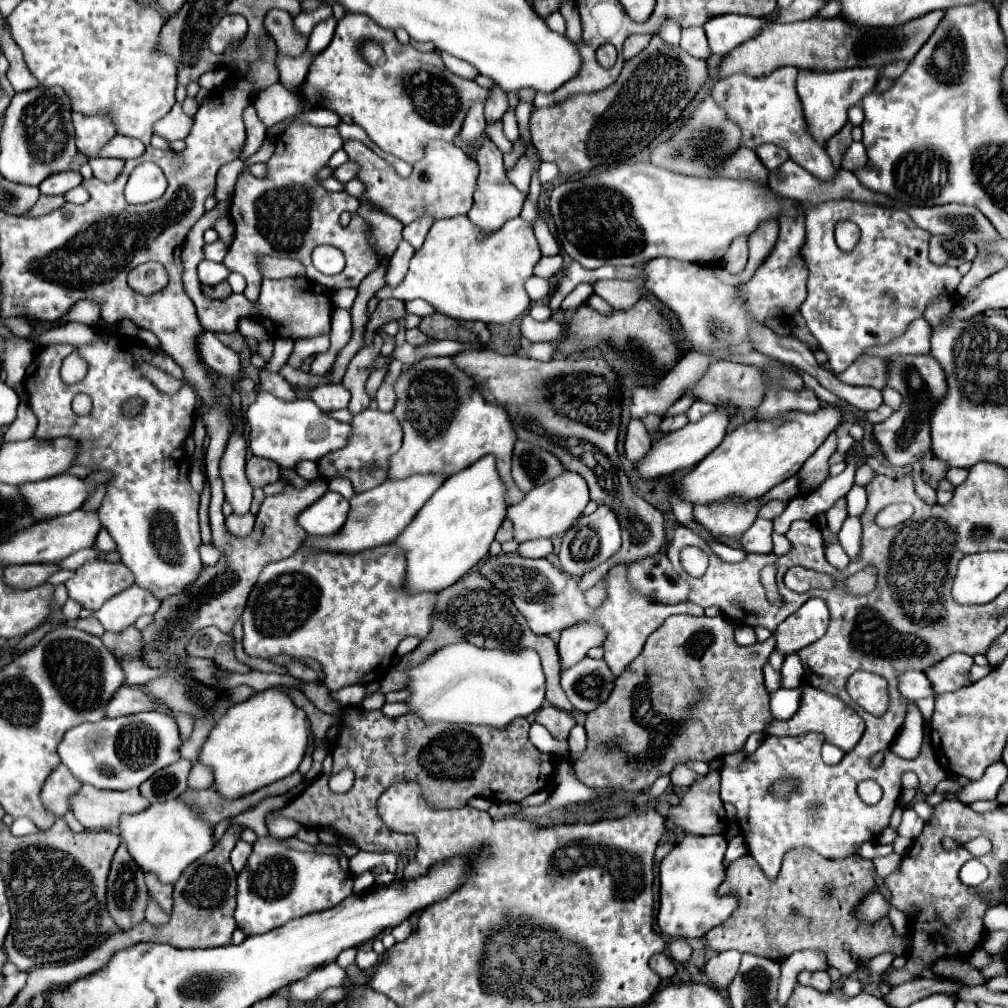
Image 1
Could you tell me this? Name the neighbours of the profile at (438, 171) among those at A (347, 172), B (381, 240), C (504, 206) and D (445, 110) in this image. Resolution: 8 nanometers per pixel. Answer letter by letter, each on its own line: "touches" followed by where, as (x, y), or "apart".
A: touches (356, 165)
B: touches (383, 212)
C: touches (476, 183)
D: touches (428, 142)

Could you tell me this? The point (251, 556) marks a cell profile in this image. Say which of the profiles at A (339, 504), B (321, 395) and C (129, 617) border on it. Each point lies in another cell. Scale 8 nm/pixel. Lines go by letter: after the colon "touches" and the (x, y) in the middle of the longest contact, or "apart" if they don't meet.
A: touches (304, 510)
B: apart
C: touches (157, 609)

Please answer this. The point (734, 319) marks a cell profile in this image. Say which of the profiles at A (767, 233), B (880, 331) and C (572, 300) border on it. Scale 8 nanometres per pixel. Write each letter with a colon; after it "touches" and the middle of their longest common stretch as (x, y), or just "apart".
A: touches (768, 252)
B: touches (805, 260)
C: touches (563, 300)

